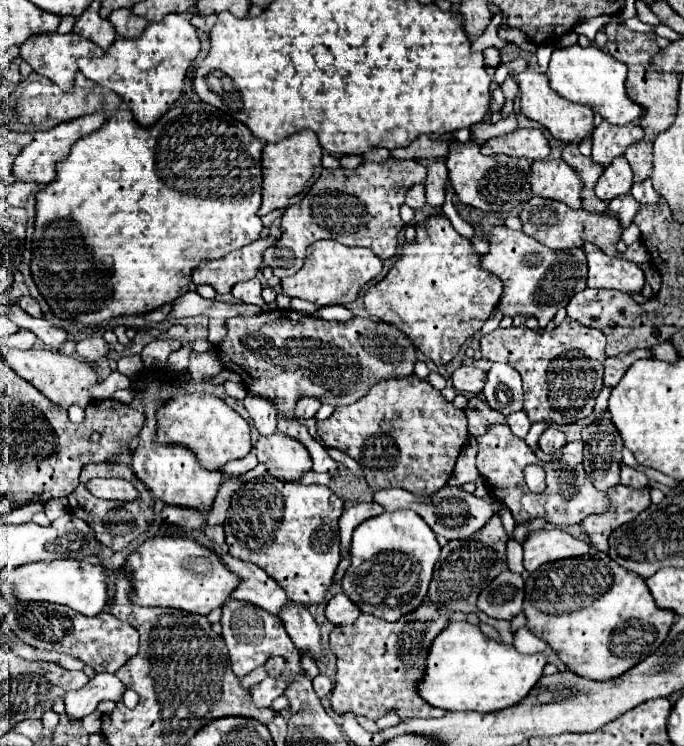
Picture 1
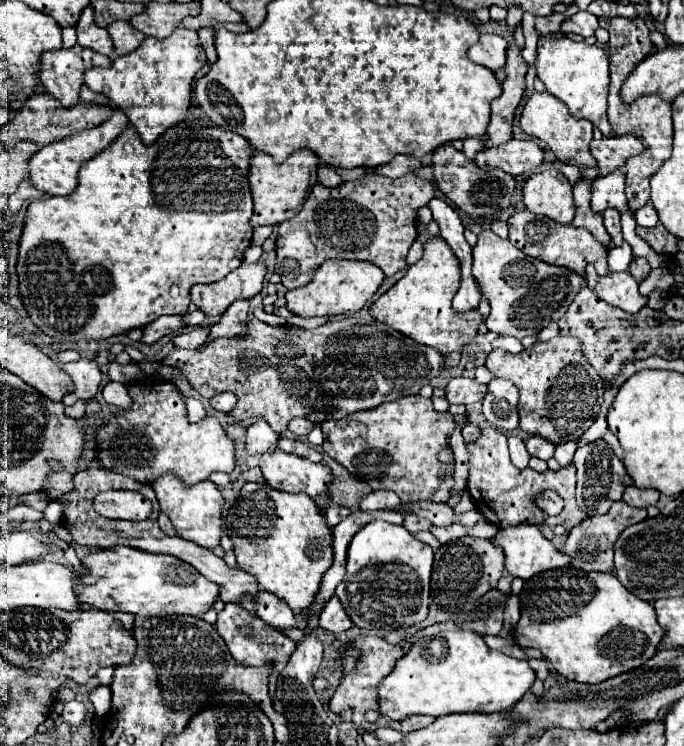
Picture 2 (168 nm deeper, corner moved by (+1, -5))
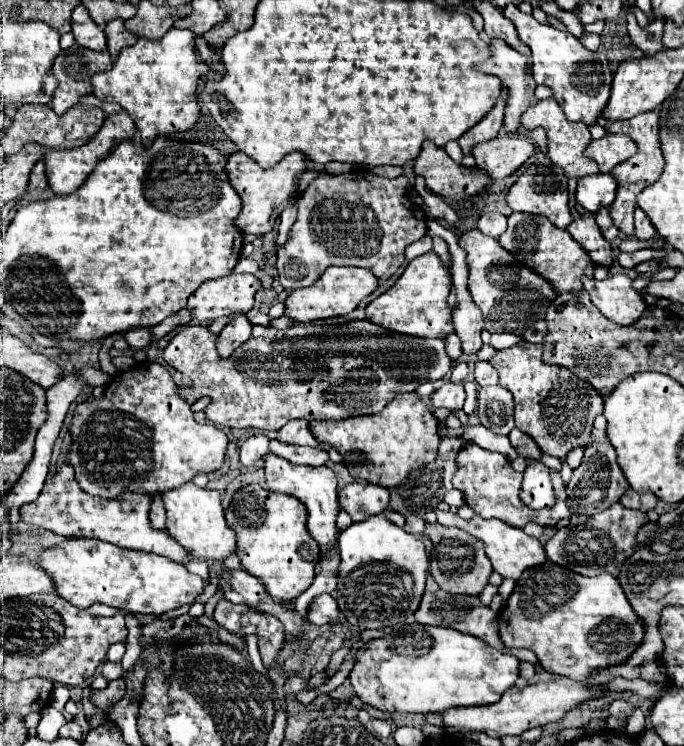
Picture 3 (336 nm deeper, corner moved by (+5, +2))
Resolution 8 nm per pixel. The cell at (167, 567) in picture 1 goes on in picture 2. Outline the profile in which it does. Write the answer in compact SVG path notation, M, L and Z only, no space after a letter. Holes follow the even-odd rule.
M110 547L88 553L82 559L82 567L74 581L76 597L80 603L102 611L126 611L140 617L202 617L218 597L218 585L172 555L154 555L132 547Z

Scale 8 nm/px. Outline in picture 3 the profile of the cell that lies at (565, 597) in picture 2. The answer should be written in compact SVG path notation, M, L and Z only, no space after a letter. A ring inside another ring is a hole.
M554 564L528 568L520 580L516 580L516 588L500 612L500 638L506 646L534 650L544 670L572 680L586 680L594 672L626 662L642 644L644 634L646 628L642 618L634 612L620 582L612 574L602 572L588 578Z

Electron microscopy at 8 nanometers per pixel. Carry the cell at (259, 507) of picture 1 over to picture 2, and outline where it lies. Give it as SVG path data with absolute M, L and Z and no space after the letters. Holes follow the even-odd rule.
M262 487L244 497L238 497L228 511L226 531L228 537L234 541L238 567L254 575L262 589L286 601L292 611L302 611L312 605L322 575L332 563L332 529L326 525L324 515L318 511L316 503L308 495L292 495L284 491L274 491L272 487Z

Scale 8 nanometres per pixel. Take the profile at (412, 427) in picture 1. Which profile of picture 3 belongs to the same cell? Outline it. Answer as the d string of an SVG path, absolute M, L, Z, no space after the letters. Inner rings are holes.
M416 392L398 394L380 414L352 416L346 420L314 420L310 422L310 430L318 442L326 442L342 454L354 478L386 488L400 486L412 470L434 462L440 444L438 418L432 416Z

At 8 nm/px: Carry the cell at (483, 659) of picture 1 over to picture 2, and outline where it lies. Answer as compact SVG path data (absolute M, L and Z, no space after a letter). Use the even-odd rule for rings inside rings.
M442 631L432 637L422 637L398 659L392 673L384 677L378 685L380 713L394 721L410 715L450 715L450 713L496 713L510 711L514 701L520 701L524 693L530 691L536 675L528 661L512 659L500 651L486 647L484 639L472 631Z

